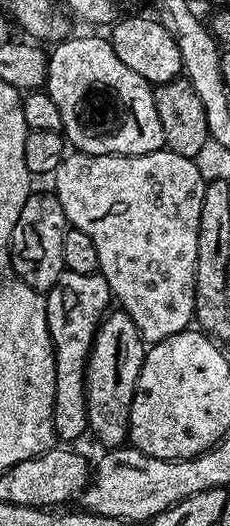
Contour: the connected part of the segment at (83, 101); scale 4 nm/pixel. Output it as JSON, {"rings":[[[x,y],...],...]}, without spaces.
{"rings":[[[69,35],[53,44],[48,53],[48,80],[46,91],[62,115],[63,136],[72,141],[77,150],[90,155],[115,155],[137,157],[165,148],[162,135],[162,119],[158,119],[158,107],[154,107],[153,86],[138,71],[130,71],[118,55],[114,55],[111,40],[100,37],[75,37]]]}

